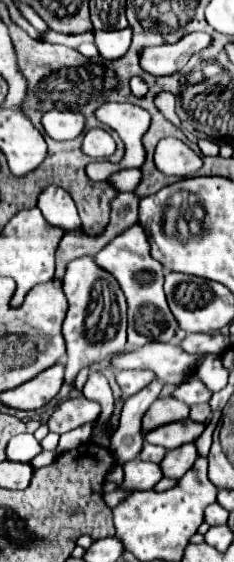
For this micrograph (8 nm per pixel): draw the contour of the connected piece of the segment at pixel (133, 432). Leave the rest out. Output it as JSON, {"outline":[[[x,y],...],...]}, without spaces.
{"outline":[[[154,379],[150,387],[144,387],[142,391],[126,399],[122,413],[120,413],[120,425],[110,441],[112,443],[110,449],[114,449],[114,457],[118,465],[134,459],[140,453],[142,443],[144,443],[144,437],[140,431],[140,419],[144,411],[156,401],[156,397],[160,395],[160,389],[162,389],[162,383]]]}

